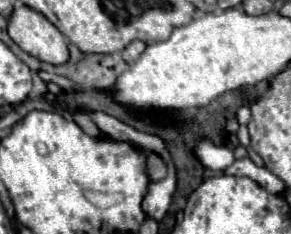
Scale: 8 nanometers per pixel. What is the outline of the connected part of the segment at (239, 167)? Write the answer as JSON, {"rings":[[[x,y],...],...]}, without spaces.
{"rings":[[[248,157],[234,161],[228,169],[224,169],[226,175],[238,175],[238,177],[250,177],[250,179],[252,179],[252,171],[254,171],[254,163]]]}

